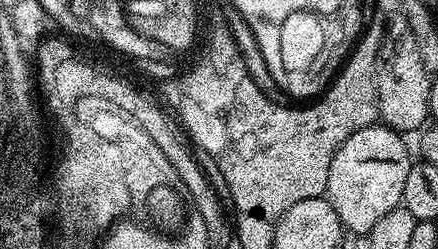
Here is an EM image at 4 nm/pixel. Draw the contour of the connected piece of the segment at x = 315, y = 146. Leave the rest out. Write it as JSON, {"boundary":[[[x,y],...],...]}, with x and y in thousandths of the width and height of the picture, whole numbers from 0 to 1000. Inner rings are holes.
{"boundary":[[[840,92],[751,349],[699,426],[653,434],[635,398],[610,418],[619,386],[600,402],[612,373],[605,365],[591,386],[598,349],[582,365],[578,394],[555,394],[555,434],[546,434],[537,482],[527,482],[537,594],[527,594],[518,659],[498,687],[518,735],[530,811],[550,847],[566,851],[573,863],[566,871],[626,892],[660,843],[660,827],[744,775],[751,667],[774,590],[815,522],[858,494],[856,261],[868,149],[868,100]]]}

